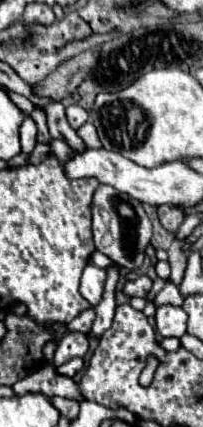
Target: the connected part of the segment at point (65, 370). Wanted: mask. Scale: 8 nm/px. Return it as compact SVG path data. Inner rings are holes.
M73 358L73 360L69 360L67 364L59 366L59 368L57 368L57 372L59 372L59 374L63 374L63 376L75 376L83 366L85 366L83 358Z

